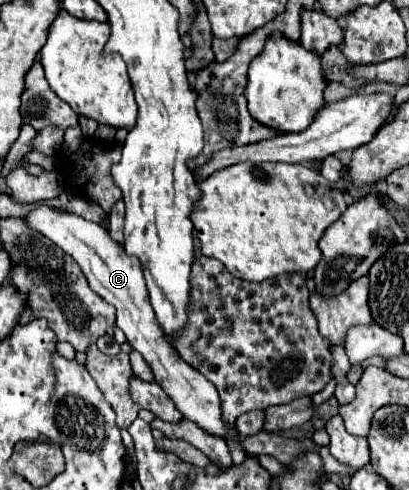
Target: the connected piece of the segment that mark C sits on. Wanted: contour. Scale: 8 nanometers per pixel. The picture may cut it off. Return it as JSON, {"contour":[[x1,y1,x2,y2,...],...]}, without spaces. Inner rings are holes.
{"contour":[[37,206,31,208,23,216,23,220,31,230,41,232,61,250,65,250,87,276,91,290,117,308,117,326,125,332,127,342,145,358,145,362,155,374,157,384,173,400,175,408,187,420,199,424,211,434,225,438,229,426,221,422,221,402,217,398,215,386,203,374,199,374,195,368,183,362,179,354,175,354,175,350,171,350,171,346,163,342,163,330,155,326,155,314,151,310,151,302,147,302,147,286,143,282,139,260,135,256,129,256,123,250,123,246,107,234,103,226,89,222,77,214,65,214,49,206]]}

